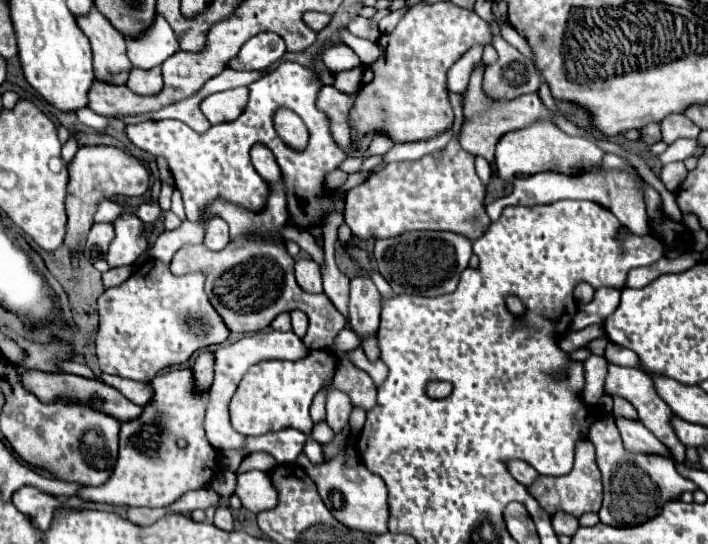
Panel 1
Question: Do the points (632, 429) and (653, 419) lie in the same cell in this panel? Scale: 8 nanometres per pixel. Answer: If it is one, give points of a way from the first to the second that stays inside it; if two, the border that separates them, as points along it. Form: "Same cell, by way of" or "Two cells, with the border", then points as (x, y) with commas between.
Two cells, with the border (638, 419), (645, 425), (647, 430), (650, 430), (657, 437), (659, 442), (665, 445), (672, 458)

